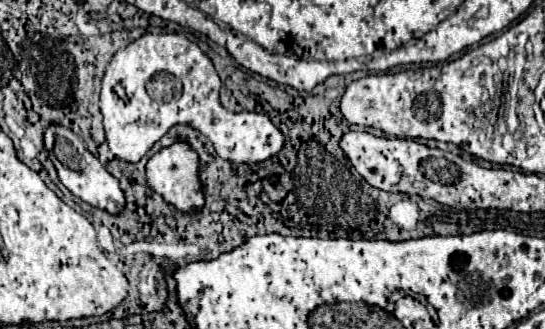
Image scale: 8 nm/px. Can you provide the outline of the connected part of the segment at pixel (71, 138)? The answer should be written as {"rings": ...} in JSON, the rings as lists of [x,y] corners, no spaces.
{"rings":[[[51,124],[45,132],[45,150],[51,158],[51,162],[55,164],[57,172],[59,172],[59,178],[63,182],[63,186],[75,194],[77,198],[81,198],[83,202],[95,206],[95,208],[101,208],[101,210],[107,210],[109,214],[121,214],[123,208],[125,208],[125,192],[121,190],[119,186],[119,180],[115,176],[111,176],[105,166],[85,148],[85,142],[75,134],[71,132],[69,128],[63,128],[63,126],[57,126],[57,124]]]}

